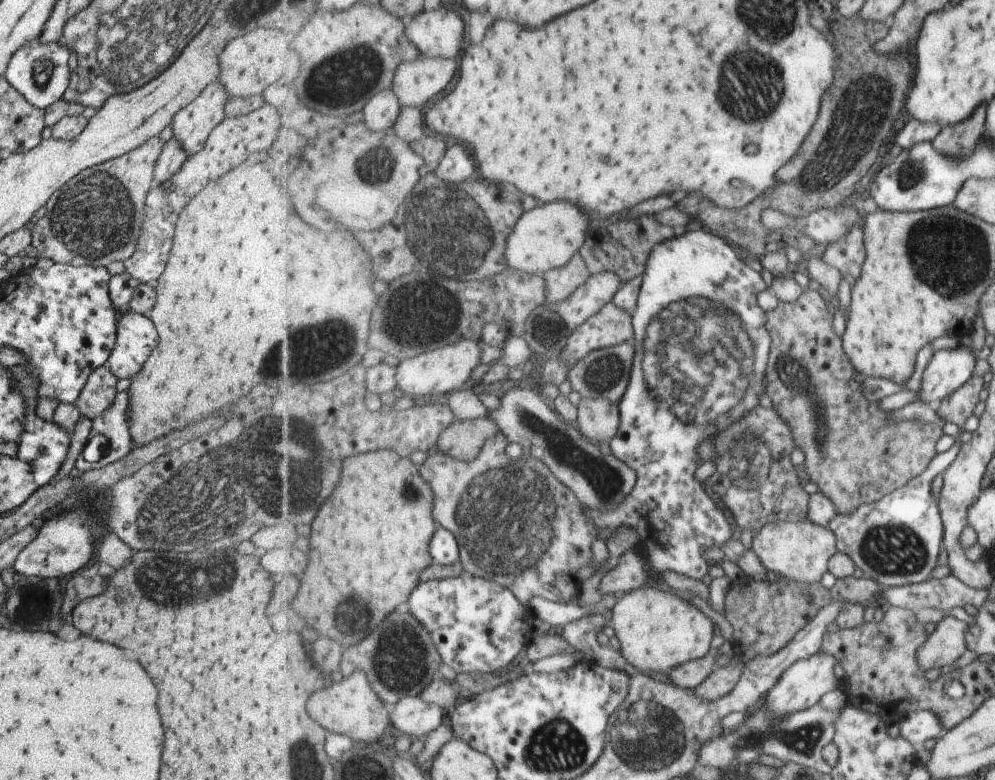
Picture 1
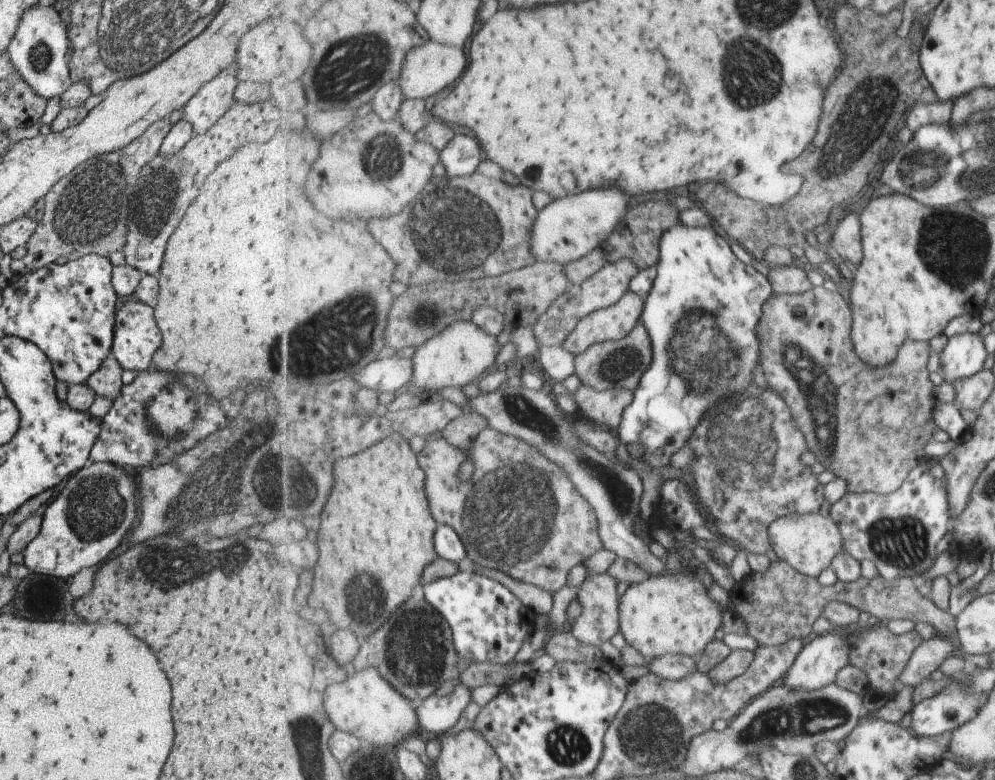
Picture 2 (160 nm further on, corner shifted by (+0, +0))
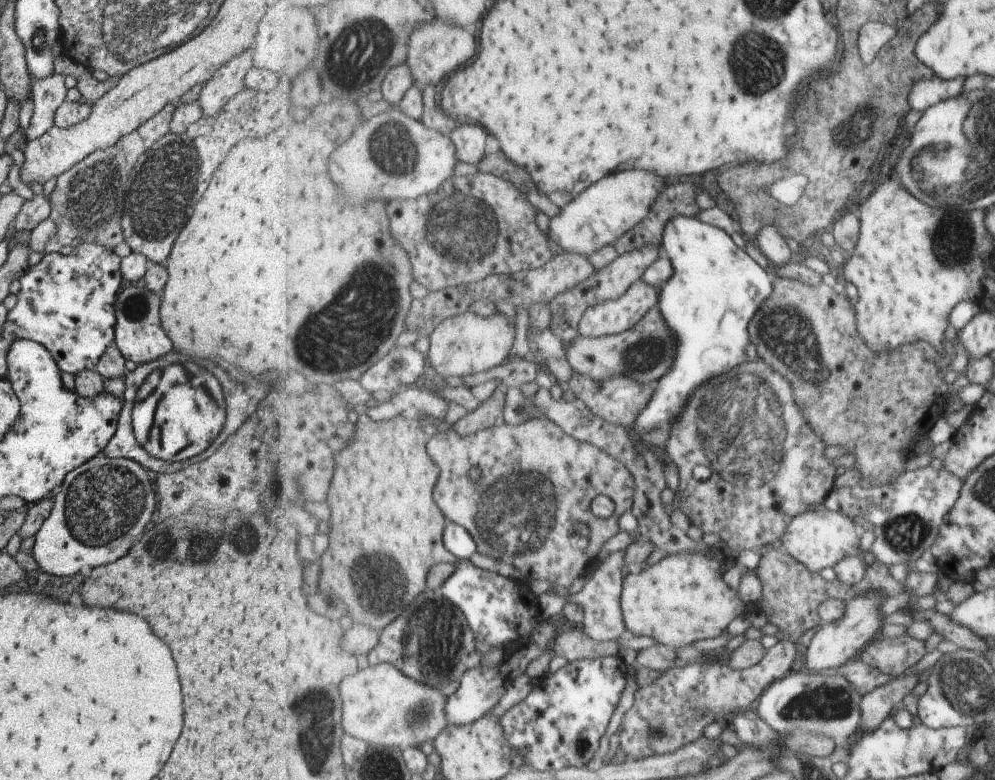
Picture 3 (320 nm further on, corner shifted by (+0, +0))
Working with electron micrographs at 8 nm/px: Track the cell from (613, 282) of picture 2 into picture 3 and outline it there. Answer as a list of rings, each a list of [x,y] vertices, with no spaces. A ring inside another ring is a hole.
[[[645,245],[638,249],[633,249],[628,253],[619,255],[615,261],[605,268],[597,270],[585,282],[580,282],[577,286],[558,294],[551,302],[552,323],[551,332],[555,333],[564,342],[570,342],[580,334],[580,322],[588,308],[596,304],[620,299],[634,282],[643,278],[645,271],[663,254],[661,245]]]

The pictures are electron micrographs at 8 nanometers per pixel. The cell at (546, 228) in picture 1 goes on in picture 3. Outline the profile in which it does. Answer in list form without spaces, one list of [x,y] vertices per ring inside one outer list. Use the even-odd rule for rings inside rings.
[[[627,170],[611,174],[609,178],[602,178],[599,182],[584,190],[580,195],[571,200],[561,212],[553,217],[549,224],[549,238],[559,245],[562,251],[577,254],[593,254],[596,250],[607,245],[614,245],[618,238],[627,234],[631,228],[639,226],[651,212],[652,206],[662,196],[667,188],[665,180],[649,170]]]

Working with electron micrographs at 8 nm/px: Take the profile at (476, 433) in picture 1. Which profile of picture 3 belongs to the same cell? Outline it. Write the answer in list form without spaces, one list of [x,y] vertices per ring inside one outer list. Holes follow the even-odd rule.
[[[499,384],[493,396],[481,402],[479,407],[456,422],[456,431],[467,436],[503,422],[509,391],[510,387],[506,384]]]

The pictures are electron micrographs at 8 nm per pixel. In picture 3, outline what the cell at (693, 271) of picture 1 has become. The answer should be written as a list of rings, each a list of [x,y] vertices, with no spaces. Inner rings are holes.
[[[679,215],[670,220],[664,230],[662,248],[673,263],[674,273],[660,292],[658,307],[672,328],[679,348],[673,368],[655,384],[654,397],[631,428],[637,440],[644,432],[665,422],[670,426],[670,422],[683,412],[687,398],[703,383],[723,372],[729,372],[741,362],[747,362],[745,352],[749,346],[749,322],[759,312],[761,305],[772,296],[774,289],[771,276],[743,248],[739,248],[724,229],[706,223],[699,217]]]

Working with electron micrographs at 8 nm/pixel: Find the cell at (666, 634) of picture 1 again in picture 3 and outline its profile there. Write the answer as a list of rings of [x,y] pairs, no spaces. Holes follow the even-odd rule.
[[[699,551],[665,554],[658,563],[629,572],[624,579],[621,604],[626,625],[631,633],[637,637],[650,636],[658,644],[680,650],[689,644],[695,646],[697,641],[721,636],[737,615],[741,616],[749,610],[738,591],[733,590],[723,580],[721,562],[713,556],[708,556],[706,552]]]

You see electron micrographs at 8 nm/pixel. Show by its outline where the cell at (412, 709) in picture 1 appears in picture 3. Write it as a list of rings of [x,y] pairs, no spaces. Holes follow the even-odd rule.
[[[479,665],[464,674],[458,690],[448,698],[449,725],[473,724],[501,702],[509,683],[501,666]]]

